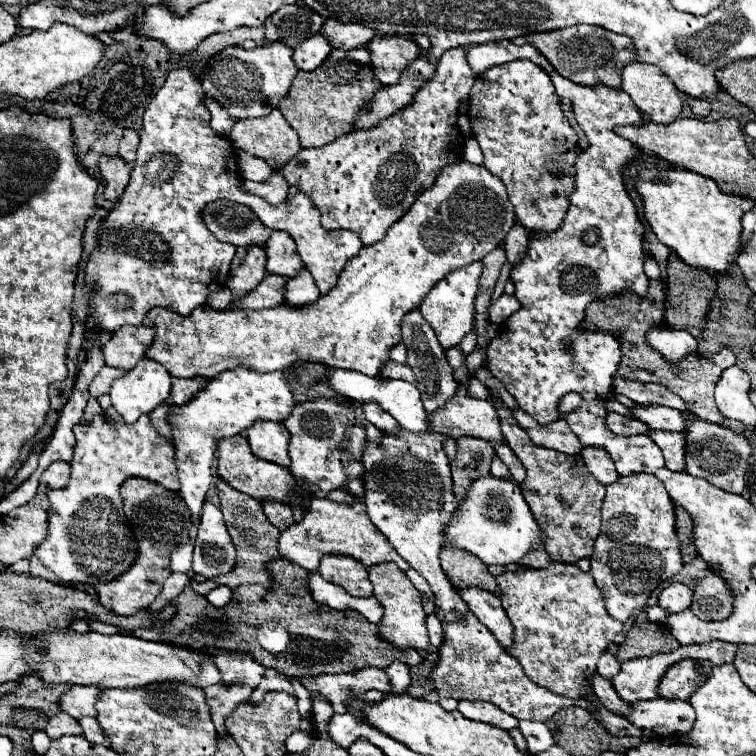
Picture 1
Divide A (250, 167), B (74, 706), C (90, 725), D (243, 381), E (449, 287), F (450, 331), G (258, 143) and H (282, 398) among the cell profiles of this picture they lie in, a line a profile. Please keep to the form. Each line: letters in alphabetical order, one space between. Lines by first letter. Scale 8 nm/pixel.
A
B
C
D H
E F
G

